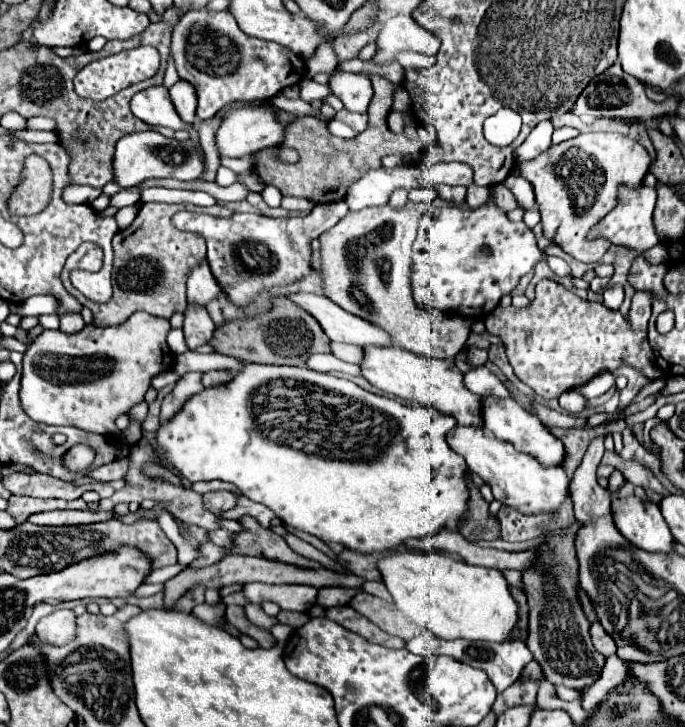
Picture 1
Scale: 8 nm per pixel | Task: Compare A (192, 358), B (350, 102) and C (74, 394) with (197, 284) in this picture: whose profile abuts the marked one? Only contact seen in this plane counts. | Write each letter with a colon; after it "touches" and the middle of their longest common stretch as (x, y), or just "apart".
A: apart
B: apart
C: apart

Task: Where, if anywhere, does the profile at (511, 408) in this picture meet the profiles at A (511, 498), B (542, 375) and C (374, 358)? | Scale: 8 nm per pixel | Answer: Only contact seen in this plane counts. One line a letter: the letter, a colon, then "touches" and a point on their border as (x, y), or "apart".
A: touches (519, 449)
B: apart
C: touches (480, 413)

